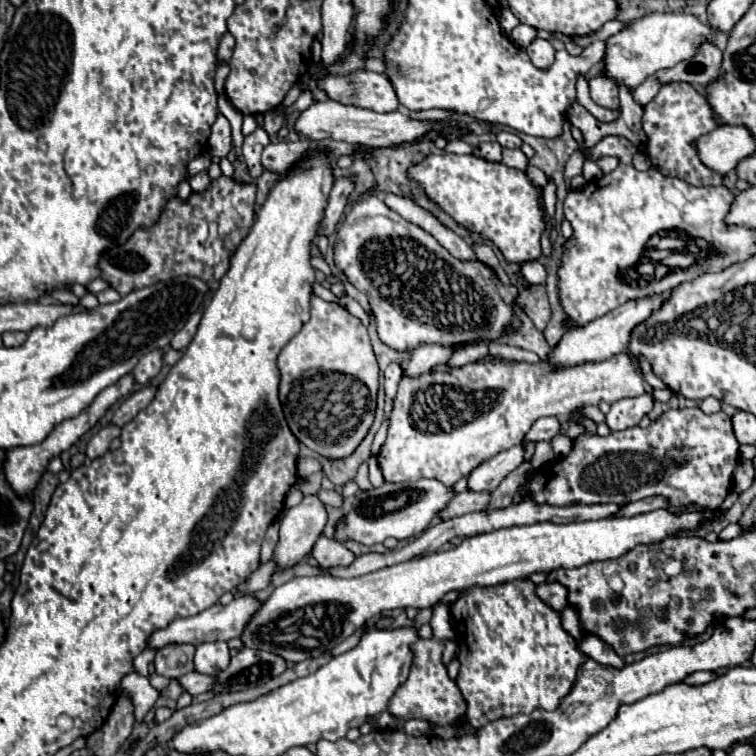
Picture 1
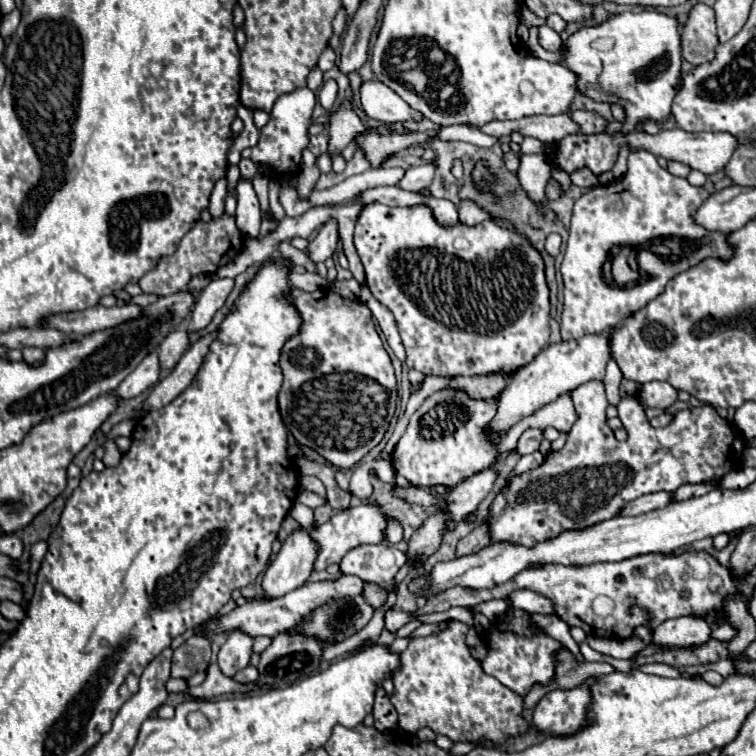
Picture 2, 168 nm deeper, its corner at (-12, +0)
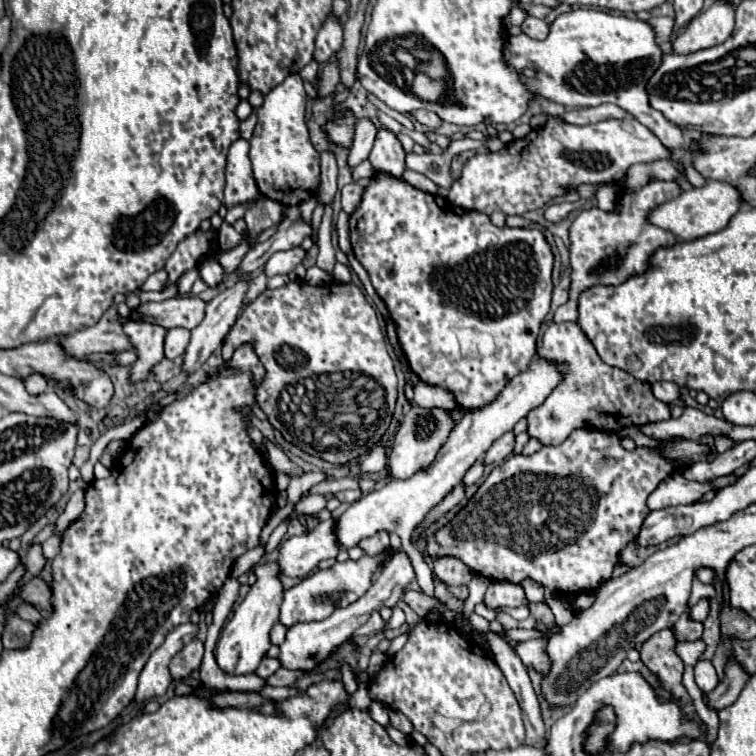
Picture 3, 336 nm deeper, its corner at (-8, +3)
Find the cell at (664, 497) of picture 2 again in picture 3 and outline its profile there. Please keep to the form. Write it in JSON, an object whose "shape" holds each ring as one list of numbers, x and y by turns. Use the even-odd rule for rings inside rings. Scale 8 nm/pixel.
{"shape":[[674,473,668,477,668,481,662,481,656,491,648,497,650,509,666,509,672,505,688,505,688,501,698,501,704,493,724,489,724,485,736,483,736,475,730,473,728,477,720,477,720,481,688,481,680,473]]}

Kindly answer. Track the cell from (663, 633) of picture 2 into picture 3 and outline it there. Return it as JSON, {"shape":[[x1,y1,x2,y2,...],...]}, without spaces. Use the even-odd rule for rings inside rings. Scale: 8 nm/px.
{"shape":[[700,599,694,607,690,607,688,615,690,615,690,619,694,619,694,621,704,621,704,619,708,617,708,611,710,611,708,599]]}

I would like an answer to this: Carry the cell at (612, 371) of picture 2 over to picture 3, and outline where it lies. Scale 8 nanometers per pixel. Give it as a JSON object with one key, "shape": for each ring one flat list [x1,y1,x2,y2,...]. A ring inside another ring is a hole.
{"shape":[[650,181,646,187,634,193,622,193,616,201,612,213,600,209,582,211,570,227,570,267,572,267,572,287,570,299,554,313,554,323,576,321,576,301,578,295,594,285,618,285,634,273,642,273,648,267,648,257,658,247,668,247,676,243,676,237,660,227,654,227,646,221,646,215,656,205,674,199,680,195,680,187,674,181]]}

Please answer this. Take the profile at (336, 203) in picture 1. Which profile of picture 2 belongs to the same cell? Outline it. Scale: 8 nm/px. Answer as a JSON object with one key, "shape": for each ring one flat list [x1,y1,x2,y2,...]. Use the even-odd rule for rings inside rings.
{"shape":[[330,218,322,224,318,236,310,242,310,260,312,262,324,262,326,258,330,258,336,250,338,244,338,220]]}

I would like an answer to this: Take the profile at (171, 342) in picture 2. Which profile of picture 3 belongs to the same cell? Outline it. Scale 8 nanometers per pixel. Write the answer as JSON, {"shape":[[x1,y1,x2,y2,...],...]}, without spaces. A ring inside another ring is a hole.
{"shape":[[170,329,166,335,166,343,164,343,166,359,174,359,174,357,182,355,184,349,188,347,188,341,190,341,188,329]]}

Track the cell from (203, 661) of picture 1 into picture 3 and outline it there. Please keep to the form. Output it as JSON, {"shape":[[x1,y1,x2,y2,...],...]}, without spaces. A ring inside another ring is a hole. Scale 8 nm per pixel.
{"shape":[[260,563,256,567,256,583,250,587,246,599,238,605,232,619,224,625,216,643,216,663,226,675,250,675,258,669,262,657,266,657,270,643,270,629,280,619,280,603,284,597,280,585,278,563]]}

